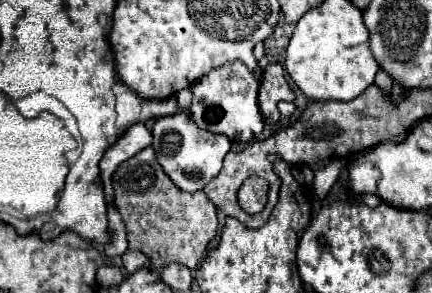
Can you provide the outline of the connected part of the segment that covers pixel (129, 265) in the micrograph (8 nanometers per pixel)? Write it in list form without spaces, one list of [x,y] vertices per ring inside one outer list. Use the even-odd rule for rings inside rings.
[[[127,250],[127,252],[121,256],[121,260],[123,260],[123,266],[125,266],[125,270],[127,270],[129,274],[133,274],[133,272],[139,270],[139,268],[149,268],[149,260],[147,260],[141,252],[131,252],[131,250]]]

